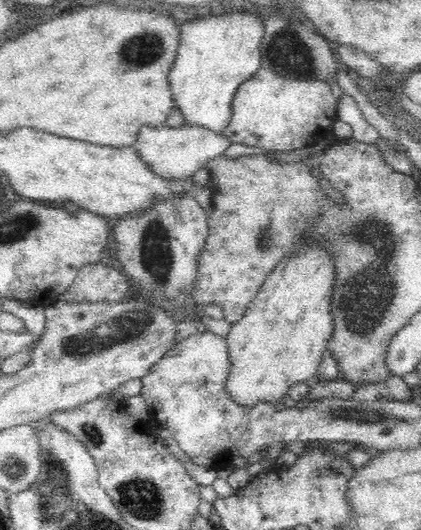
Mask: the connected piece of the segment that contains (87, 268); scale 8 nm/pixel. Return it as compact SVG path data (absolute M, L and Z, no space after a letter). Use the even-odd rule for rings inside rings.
M101 262L84 265L70 289L58 300L68 303L121 302L128 299L128 277Z

